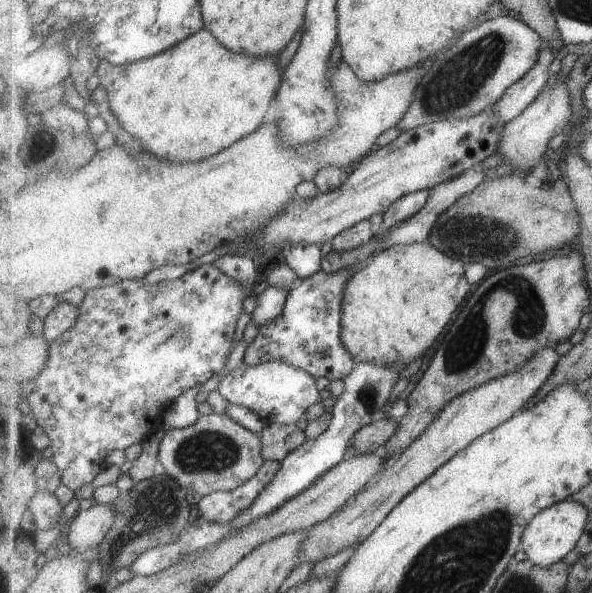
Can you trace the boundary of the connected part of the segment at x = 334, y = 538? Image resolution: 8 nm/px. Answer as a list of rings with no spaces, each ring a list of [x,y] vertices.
[[[544,348],[523,365],[523,368],[507,376],[500,376],[452,400],[414,444],[395,463],[388,465],[376,485],[365,488],[357,494],[356,501],[345,505],[338,517],[333,515],[310,529],[309,538],[303,545],[302,559],[316,563],[327,555],[334,556],[357,541],[363,543],[379,528],[379,525],[383,524],[383,521],[386,521],[395,507],[437,469],[447,464],[473,441],[512,419],[524,406],[527,406],[546,385],[560,359],[559,353],[554,348]]]

